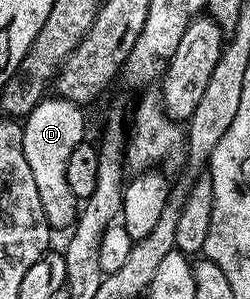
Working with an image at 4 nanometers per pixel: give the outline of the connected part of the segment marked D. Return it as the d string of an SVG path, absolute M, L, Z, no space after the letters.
M47 95L22 122L25 159L29 159L33 179L37 182L37 195L41 195L41 207L55 231L74 226L77 216L77 198L73 191L69 191L69 178L65 171L69 168L73 147L85 140L83 113L84 110L71 101L58 95Z

